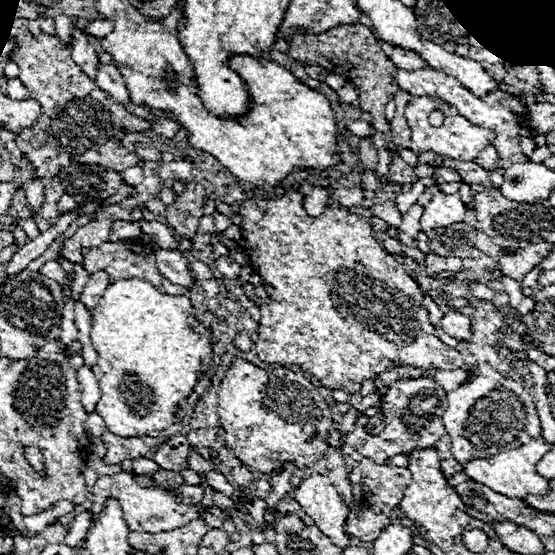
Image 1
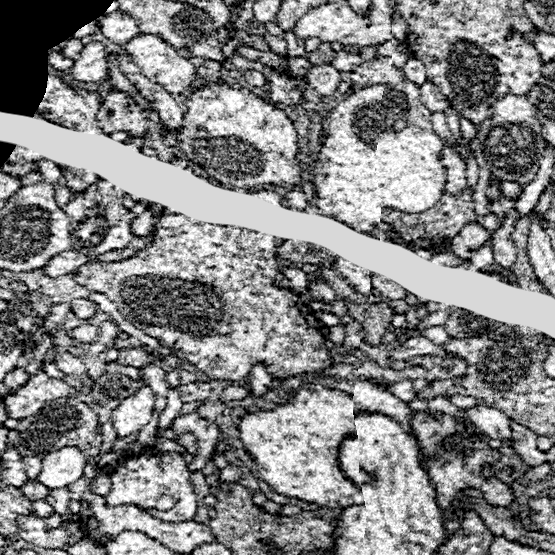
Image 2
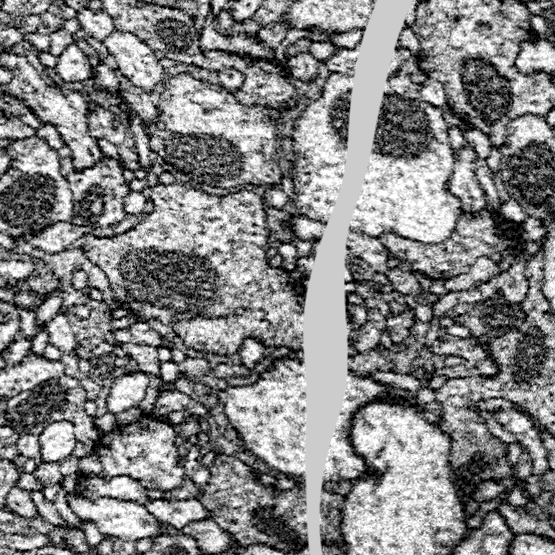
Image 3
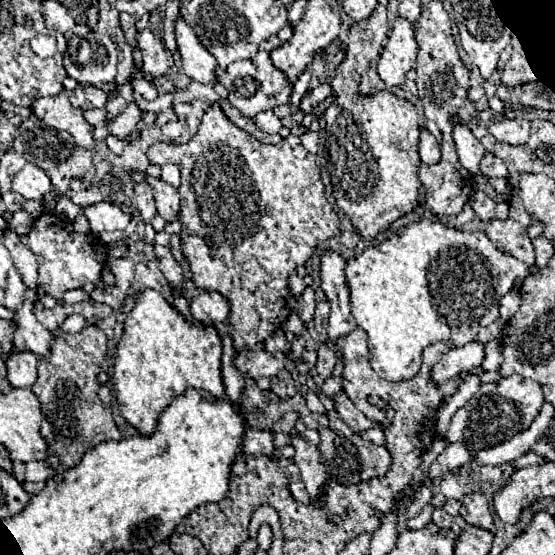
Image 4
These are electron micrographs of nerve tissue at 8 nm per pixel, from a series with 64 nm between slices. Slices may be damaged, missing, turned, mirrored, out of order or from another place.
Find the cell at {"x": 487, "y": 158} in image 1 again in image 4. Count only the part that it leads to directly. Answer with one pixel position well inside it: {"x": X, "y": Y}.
{"x": 21, "y": 223}

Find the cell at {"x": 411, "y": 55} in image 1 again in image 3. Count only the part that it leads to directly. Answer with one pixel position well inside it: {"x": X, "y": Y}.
{"x": 212, "y": 540}

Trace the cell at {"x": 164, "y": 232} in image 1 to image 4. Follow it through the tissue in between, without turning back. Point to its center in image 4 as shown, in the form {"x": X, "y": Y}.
{"x": 326, "y": 360}

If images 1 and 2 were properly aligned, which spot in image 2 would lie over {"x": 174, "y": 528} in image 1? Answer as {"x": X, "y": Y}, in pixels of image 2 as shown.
{"x": 306, "y": 13}

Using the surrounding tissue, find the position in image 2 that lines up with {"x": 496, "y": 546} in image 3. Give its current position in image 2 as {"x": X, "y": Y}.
{"x": 470, "y": 547}

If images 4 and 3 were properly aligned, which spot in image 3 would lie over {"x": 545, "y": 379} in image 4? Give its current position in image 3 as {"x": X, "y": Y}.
{"x": 520, "y": 100}

